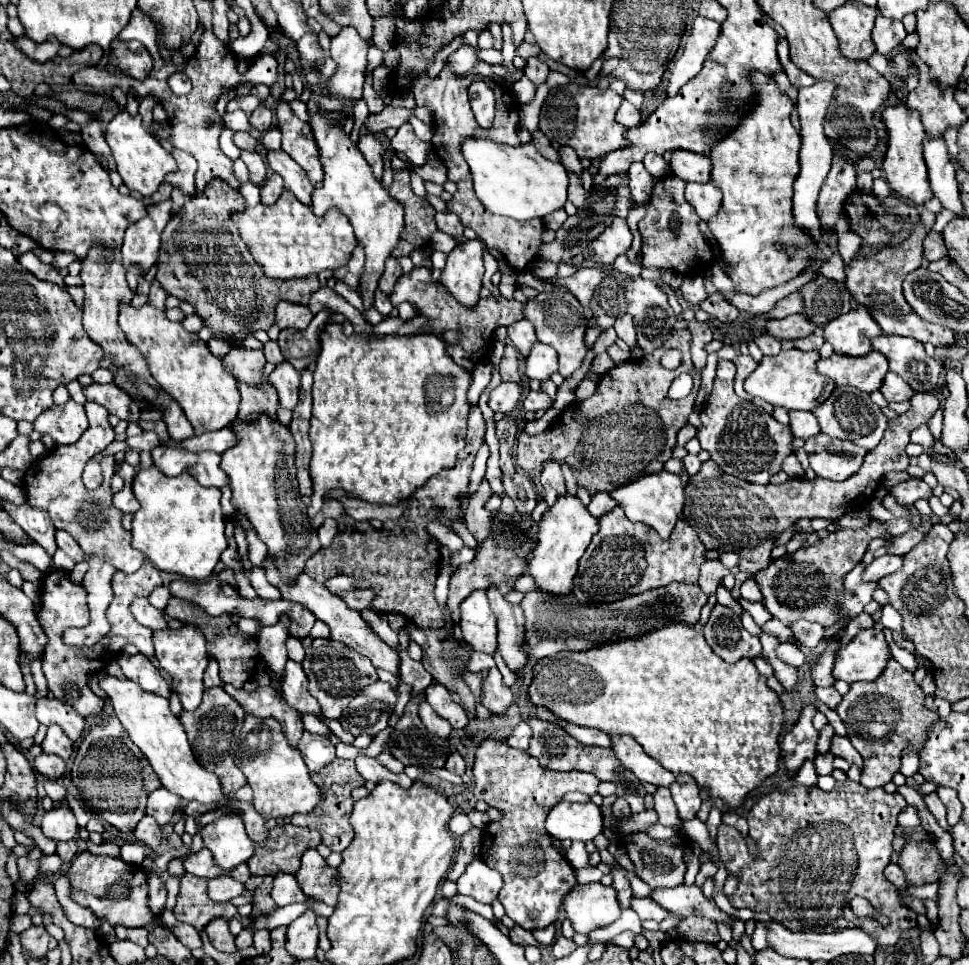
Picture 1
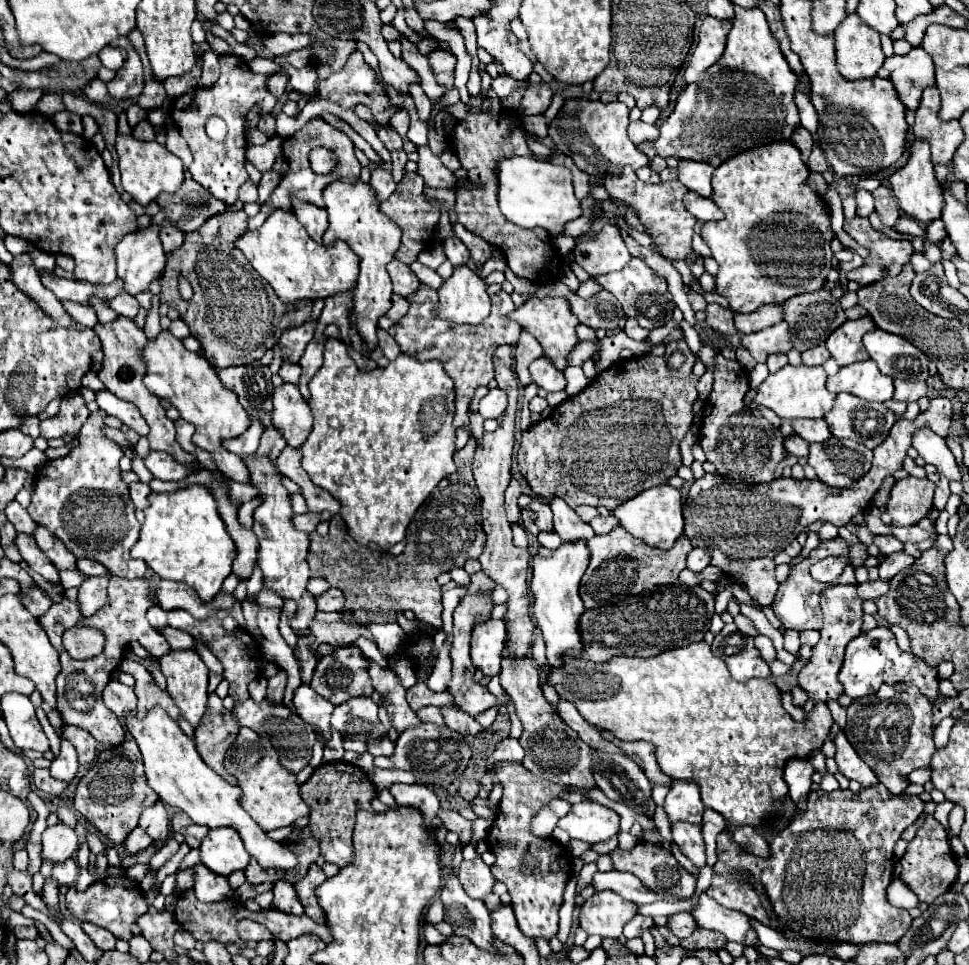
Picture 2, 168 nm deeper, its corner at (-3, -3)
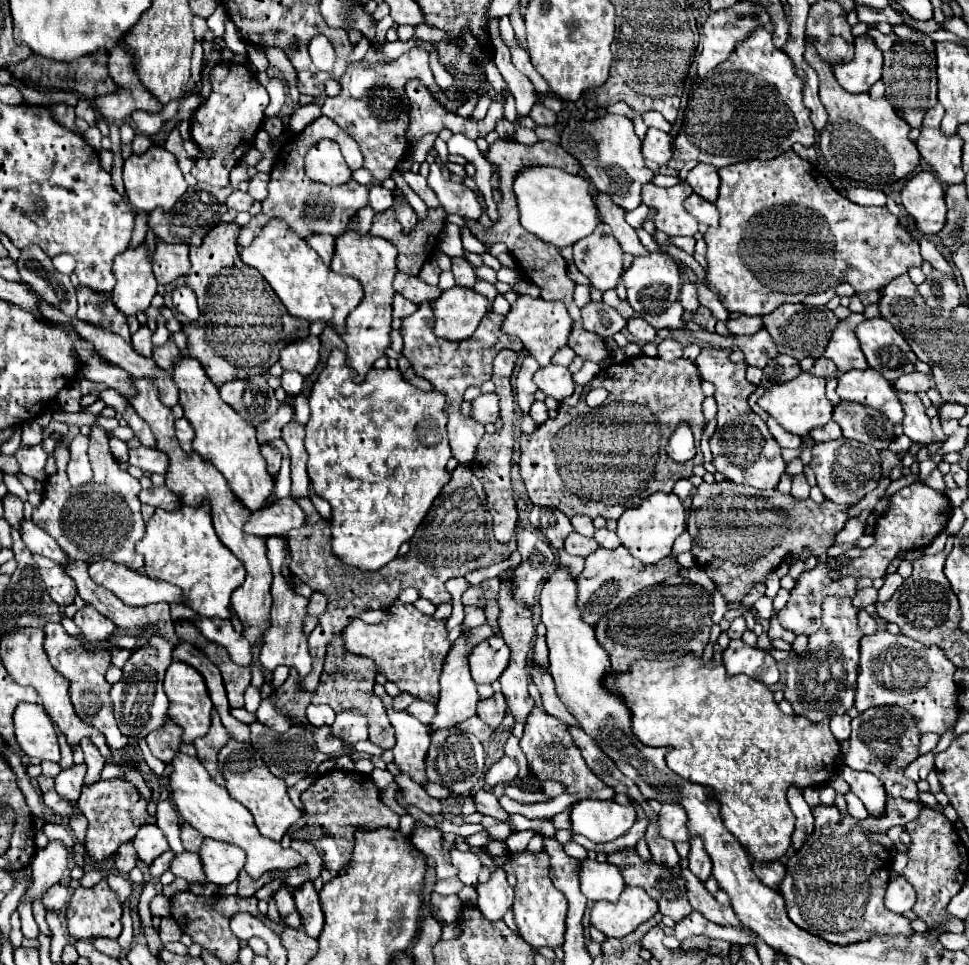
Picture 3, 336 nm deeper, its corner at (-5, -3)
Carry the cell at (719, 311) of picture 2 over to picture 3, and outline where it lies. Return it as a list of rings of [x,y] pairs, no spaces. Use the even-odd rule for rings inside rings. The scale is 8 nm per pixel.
[[[703,306],[697,308],[697,312],[693,314],[691,320],[693,320],[695,324],[699,324],[701,328],[709,330],[709,332],[717,332],[717,334],[721,334],[721,336],[727,336],[727,326],[725,326],[725,322],[715,320],[715,318],[711,316],[711,312],[709,312],[707,308],[703,308]]]

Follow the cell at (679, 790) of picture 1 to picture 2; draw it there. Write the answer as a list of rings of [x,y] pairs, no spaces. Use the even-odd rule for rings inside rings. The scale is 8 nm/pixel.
[[[673,780],[663,808],[671,822],[687,820],[691,824],[701,824],[705,806],[699,796],[699,784],[693,780]]]

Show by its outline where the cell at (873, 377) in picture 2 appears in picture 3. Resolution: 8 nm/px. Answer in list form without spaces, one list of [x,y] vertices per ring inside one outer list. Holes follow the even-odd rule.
[[[851,370],[839,376],[837,394],[841,400],[857,402],[883,412],[893,424],[901,424],[903,408],[891,384],[877,370]]]

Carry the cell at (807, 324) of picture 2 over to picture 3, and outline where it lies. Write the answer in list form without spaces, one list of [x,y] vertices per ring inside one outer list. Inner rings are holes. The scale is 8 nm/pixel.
[[[783,304],[775,312],[771,312],[769,316],[763,316],[763,328],[771,334],[777,350],[781,354],[789,354],[789,356],[793,356],[797,360],[803,360],[807,356],[819,358],[823,354],[835,326],[837,326],[837,318],[831,312],[809,310],[803,304]],[[811,322],[827,324],[827,326],[811,326]]]

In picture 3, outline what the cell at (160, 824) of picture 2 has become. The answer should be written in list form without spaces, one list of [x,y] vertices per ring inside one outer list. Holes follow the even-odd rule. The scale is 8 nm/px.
[[[155,824],[141,826],[135,840],[133,840],[133,844],[135,844],[137,858],[145,864],[151,864],[157,856],[161,856],[163,852],[169,850],[169,844],[167,844],[163,832]]]

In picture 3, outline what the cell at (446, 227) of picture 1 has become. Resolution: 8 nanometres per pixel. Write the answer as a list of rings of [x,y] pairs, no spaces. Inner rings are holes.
[[[453,258],[453,274],[455,274],[455,282],[461,288],[473,288],[477,276],[471,268],[471,264],[463,258]]]

